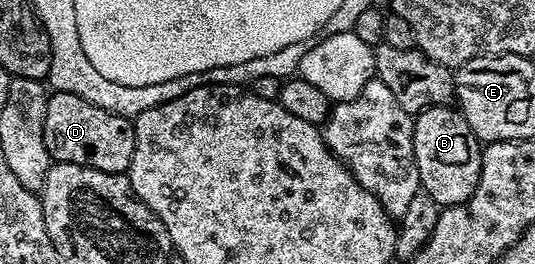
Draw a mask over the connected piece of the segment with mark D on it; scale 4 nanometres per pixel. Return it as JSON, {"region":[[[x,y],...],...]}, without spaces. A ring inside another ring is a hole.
{"region":[[[53,92],[43,118],[43,142],[58,164],[78,164],[104,172],[128,173],[135,154],[135,130],[128,116],[111,114],[75,94]]]}

